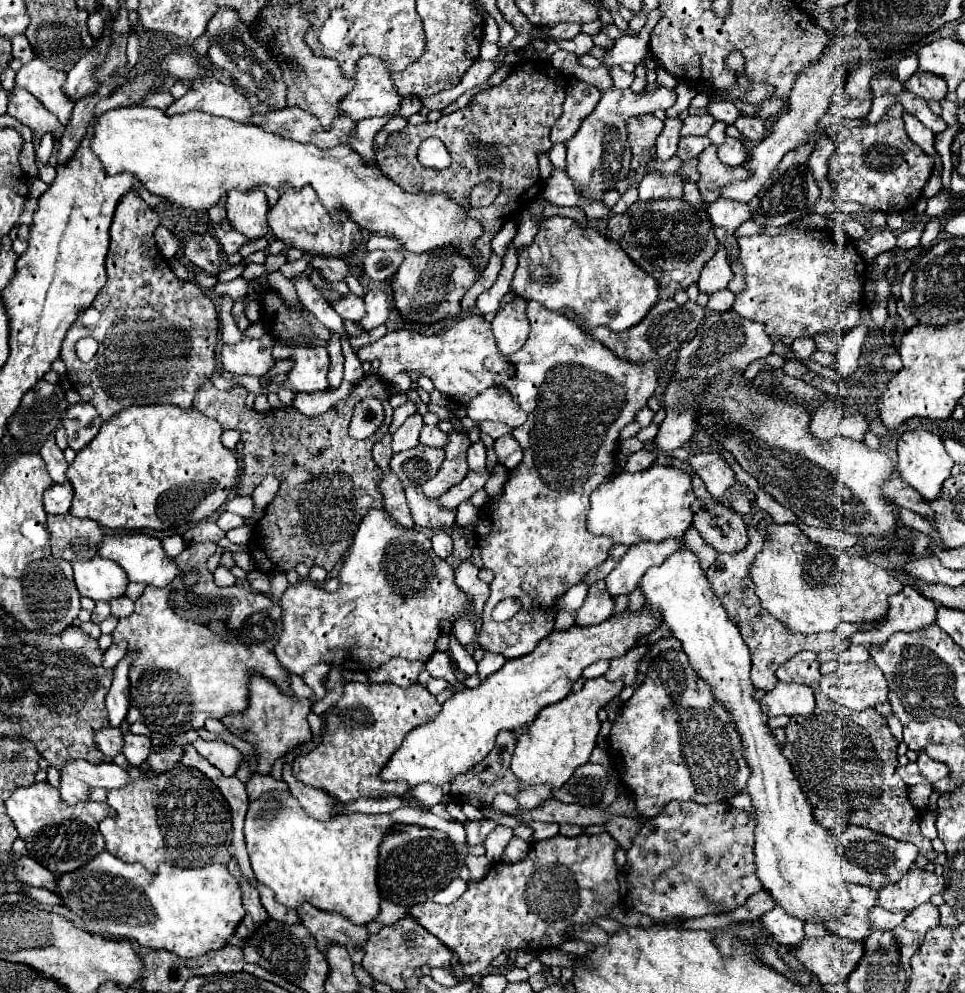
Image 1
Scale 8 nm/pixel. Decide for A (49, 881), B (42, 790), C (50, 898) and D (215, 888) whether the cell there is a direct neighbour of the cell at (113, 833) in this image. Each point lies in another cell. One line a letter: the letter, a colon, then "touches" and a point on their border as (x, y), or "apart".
A: apart
B: touches (104, 818)
C: apart
D: touches (160, 863)

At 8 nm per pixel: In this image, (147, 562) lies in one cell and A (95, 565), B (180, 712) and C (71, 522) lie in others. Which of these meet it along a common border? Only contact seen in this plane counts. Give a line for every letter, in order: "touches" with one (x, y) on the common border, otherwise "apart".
A: touches (118, 565)
B: touches (164, 586)
C: touches (99, 544)

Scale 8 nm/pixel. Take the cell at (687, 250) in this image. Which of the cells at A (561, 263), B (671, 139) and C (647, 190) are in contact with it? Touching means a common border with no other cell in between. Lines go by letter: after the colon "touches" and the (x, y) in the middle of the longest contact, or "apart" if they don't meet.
A: touches (635, 263)
B: apart
C: touches (659, 198)

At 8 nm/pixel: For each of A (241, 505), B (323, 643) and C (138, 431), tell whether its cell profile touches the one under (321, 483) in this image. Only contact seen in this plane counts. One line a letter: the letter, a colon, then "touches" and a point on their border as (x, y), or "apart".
A: touches (241, 495)
B: touches (356, 530)
C: touches (208, 417)

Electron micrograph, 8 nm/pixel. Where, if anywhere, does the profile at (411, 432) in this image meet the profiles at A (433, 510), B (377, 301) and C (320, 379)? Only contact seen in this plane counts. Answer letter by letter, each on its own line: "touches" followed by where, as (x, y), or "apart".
A: apart
B: apart
C: apart

